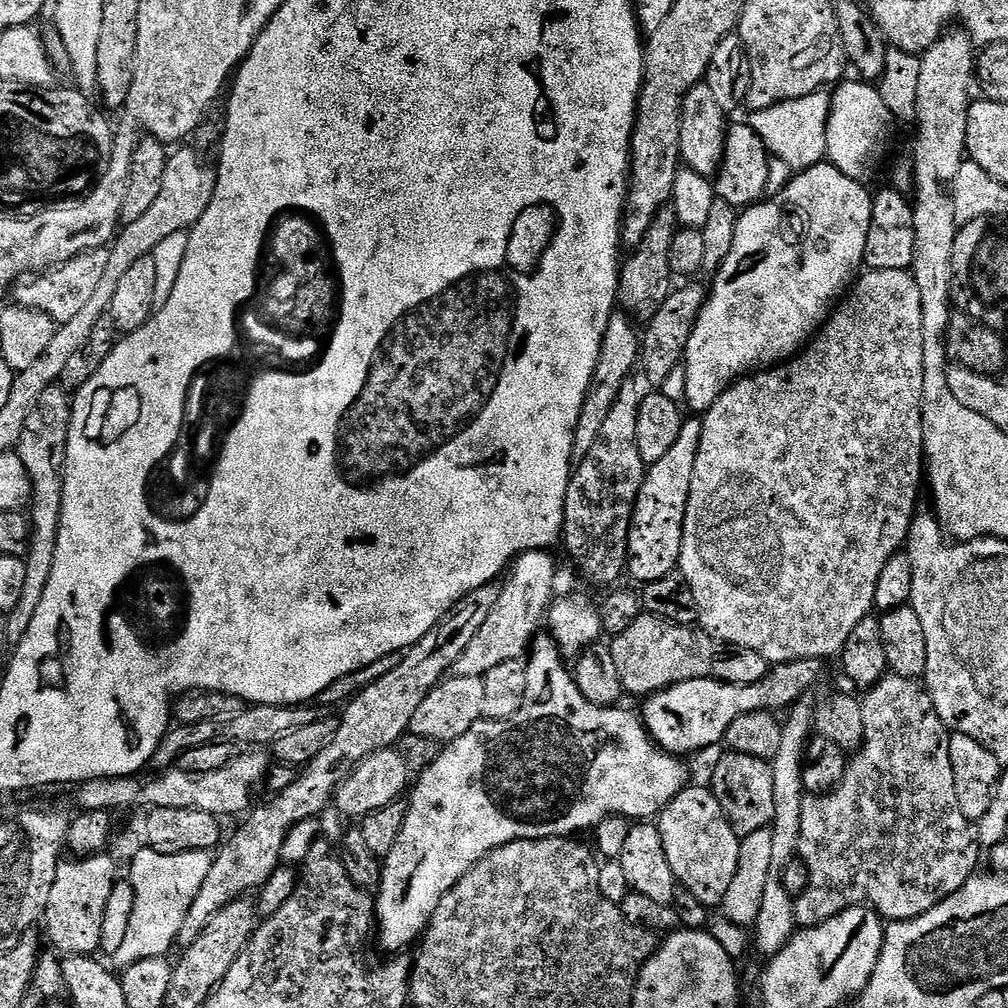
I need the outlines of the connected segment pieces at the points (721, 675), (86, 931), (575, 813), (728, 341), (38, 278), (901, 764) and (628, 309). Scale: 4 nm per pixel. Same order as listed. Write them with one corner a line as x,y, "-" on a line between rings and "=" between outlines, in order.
651,614
641,615
639,620
626,630
626,634
618,634
611,641
614,666
618,668
620,681
625,693
647,698
653,692
660,692
674,683
672,676
672,652
696,651
700,657
692,664
692,669
686,672
689,680
721,680
727,684
749,684
758,682
770,670
767,660
764,660
754,650
733,648
721,644
711,638
696,640
691,627
681,626
675,622
665,622
=
108,854
68,858
57,864
54,886
50,886
50,898
42,917
47,943
49,940
57,948
57,953
62,952
60,954
65,957
91,957
96,952
94,950
104,936
104,915
112,900
112,883
115,880
116,864
=
567,667
548,668
548,700
540,700
540,704
532,704
532,708
524,708
524,712
517,710
520,720
488,720
481,719
466,734
462,734
456,740
443,745
444,753
425,770
420,776
420,781
415,784
410,792
408,800
408,813
406,822
402,822
402,834
398,834
398,842
394,842
394,850
383,857
380,870
380,882
375,893
376,918
378,936
380,932
380,944
388,951
388,954
400,954
412,943
421,939
422,933
432,920
434,910
438,902
446,895
463,876
480,861
488,852
496,848
506,846
515,840
541,840
547,836
571,837
576,831
584,832
595,829
604,819
611,816
621,816
632,822
648,822
659,817
660,812
677,794
689,783
688,772
684,769
685,761
677,758
670,752
663,751
657,744
653,744
651,736
644,728
641,717
632,712
627,712
624,706
609,706
599,708
591,704
578,690
573,673
=
821,162
812,168
806,168
795,173
796,176
777,196
769,195
767,198
745,207
737,215
736,229
734,230
733,245
730,246
729,256
721,263
721,266
714,273
716,281
712,284
712,290
707,293
704,306
700,316
696,320
692,333
689,336
688,347
685,348
682,359
684,368
684,396
688,404
697,414
703,414
714,406
714,402
722,393
728,389
728,385
741,379
745,374
753,370
763,369
765,366
775,366
789,358
797,355
815,337
818,329
825,323
829,315
828,303
839,297
845,291
844,283
853,279
852,271
861,267
867,238
867,230
871,224
871,206
873,197
868,194
867,187
863,183
854,181
842,174
834,165
829,162
=
107,251
84,252
80,256
75,256
70,262
59,264
57,268
50,268
46,272
33,275
15,285
15,303
21,308
29,308
49,316
57,325
70,322
70,318
74,318
83,310
86,302
90,302
90,297
98,288
98,282
102,280
107,261
=
886,674
874,687
863,693
860,706
862,726
864,727
862,747
852,756
853,760
851,757
847,761
844,776
832,791
805,795
801,802
801,828
796,839
796,850
798,859
804,864
807,883
804,885
803,891
795,897
792,905
792,914
800,928
813,928
834,918
839,912
861,906
871,908
888,922
918,918
934,906
941,904
946,898
953,896
977,871
976,859
982,855
973,825
960,814
954,790
954,774
946,747
946,729
943,722
939,720
937,711
934,710
931,698
925,692
924,684
916,680
907,680
901,676
=
670,204
658,210
642,241
633,249
630,258
621,265
617,275
616,300
621,311
639,323
647,323
660,309
672,291
672,275
669,270
669,250
678,228
676,211

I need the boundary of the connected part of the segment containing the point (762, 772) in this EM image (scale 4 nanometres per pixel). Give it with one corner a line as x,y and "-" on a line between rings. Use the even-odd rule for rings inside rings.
728,752
716,764
712,772
710,791
718,798
724,817
743,838
755,831
762,831
771,825
774,814
774,778
771,777
772,765
768,760
760,760
750,754

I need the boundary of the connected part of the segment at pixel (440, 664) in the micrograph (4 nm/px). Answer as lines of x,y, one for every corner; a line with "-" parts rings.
496,582
481,584
475,592
461,595
460,599
455,601
451,608
447,609
443,619
431,625
428,631
421,635
417,643
407,649
395,661
397,664
393,663
389,667
387,674
382,678
378,678
378,682
366,686
358,695
347,701
346,707
343,709
343,711
345,710
344,717
339,717
334,738
330,738
330,742
324,747
322,754
318,754
311,762
303,765
301,772
304,773
293,784
286,785
265,808
258,809
259,807
257,807
247,817
249,820
229,838
228,844
226,840
226,842
219,845
209,868
209,874
202,883
202,888
197,897
194,898
189,913
186,914
182,931
185,941
191,942
196,939
198,934
202,934
202,930
208,925
210,918
214,918
214,914
218,914
218,910
222,910
222,906
247,897
251,888
256,888
259,884
264,884
271,878
272,871
282,864
283,844
291,828
304,819
319,817
321,815
320,811
327,804
329,807
333,803
337,788
354,771
357,764
361,764
370,754
380,752
383,748
396,746
396,743
400,740
400,735
411,729
414,710
418,710
418,706
422,706
422,698
426,698
428,691
436,687
441,680
451,673
452,663
459,658
459,655
469,645
470,638
474,637
474,634
478,632
478,628
482,626
482,622
486,620
488,612
494,608
494,604
498,600
500,587
501,585

